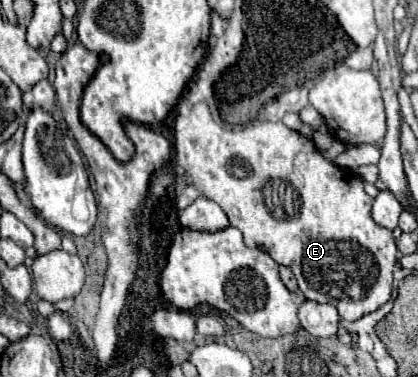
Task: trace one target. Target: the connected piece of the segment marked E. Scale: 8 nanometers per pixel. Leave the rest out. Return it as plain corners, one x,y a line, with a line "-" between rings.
198,102
192,106
190,114
188,116
178,116
176,118
176,124
174,124
174,148
176,148
176,162
192,176
194,180
194,186
198,188
198,192
202,196
206,196
208,200
216,202
228,216
230,224
234,228
238,228
244,236
244,242
248,246
262,246
266,252
270,252
270,256
278,262
278,264
284,264
288,266
296,280
298,280
298,286
300,286
300,292
312,300
312,302
328,302
332,306
338,308
338,314
342,320
358,320
362,318
364,314
370,314
374,310
378,310
382,304
386,304
390,300
390,294
392,294
392,272
394,272
394,264
396,264
396,258
398,258
398,248
396,248
396,242
394,242
394,236
392,236
392,230
388,228
382,228
378,224
374,224
372,220
372,198
364,192
364,186
362,186
362,180
358,180
358,176
346,168
340,168
340,166
334,166
332,162
328,162
322,152
318,152
314,148
314,142
294,130
290,130
288,126
284,126
284,122
252,122
250,126
246,126
246,130
238,130
238,132
232,132
232,130
226,130
222,126
218,126
210,114
210,108
206,102

